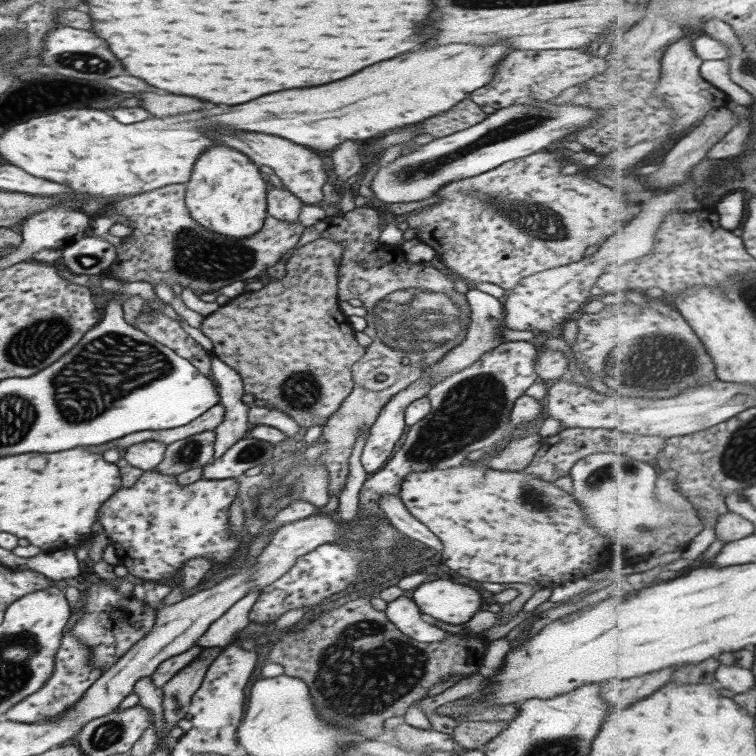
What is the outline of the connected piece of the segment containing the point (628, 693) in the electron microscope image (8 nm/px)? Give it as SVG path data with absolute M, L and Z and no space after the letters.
M661 670L661 674L649 674L645 678L631 678L631 680L613 680L607 682L601 692L603 692L604 701L609 708L627 708L635 702L639 702L643 696L649 696L657 692L661 686L665 686L673 678L673 670Z

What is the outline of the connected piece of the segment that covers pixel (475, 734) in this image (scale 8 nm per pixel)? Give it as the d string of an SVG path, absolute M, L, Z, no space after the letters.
M458 721L452 730L451 739L455 741L460 751L482 749L482 747L497 736L507 726L507 721Z

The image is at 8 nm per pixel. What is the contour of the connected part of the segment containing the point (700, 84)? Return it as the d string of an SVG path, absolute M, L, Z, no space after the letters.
M688 35L684 36L680 41L672 44L665 52L662 58L662 77L660 78L657 94L662 98L663 101L670 102L671 108L674 110L674 120L673 120L673 133L674 132L685 132L687 128L696 127L697 122L699 125L704 121L704 118L708 116L712 110L720 109L721 107L727 106L729 104L729 96L724 90L719 90L713 83L709 82L706 78L701 78L701 68L703 64L703 59L697 54L694 49L694 40Z

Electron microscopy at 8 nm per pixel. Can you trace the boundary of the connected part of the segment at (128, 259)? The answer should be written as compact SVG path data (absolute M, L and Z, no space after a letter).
M185 184L168 185L147 193L127 196L127 198L111 204L112 214L131 222L131 231L129 235L123 237L123 242L119 246L114 247L117 258L113 260L113 264L107 268L107 271L99 276L120 278L124 282L145 281L151 285L160 284L160 282L169 286L179 284L181 288L189 288L196 295L204 292L211 293L231 282L237 282L237 280L249 282L251 279L255 279L257 274L261 274L273 266L287 250L291 250L303 232L303 226L299 224L299 221L283 222L266 215L261 228L250 237L235 240L231 237L223 237L205 230L191 218L184 204L184 188Z

